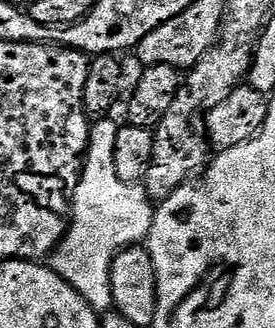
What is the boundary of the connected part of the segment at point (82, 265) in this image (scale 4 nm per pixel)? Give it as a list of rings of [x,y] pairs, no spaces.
[[[101,119],[90,128],[89,147],[85,151],[81,176],[77,179],[77,190],[73,192],[71,206],[71,220],[65,230],[65,238],[51,254],[51,268],[62,277],[88,305],[95,311],[109,311],[113,309],[111,295],[111,263],[121,249],[131,245],[141,245],[148,238],[155,212],[154,202],[144,184],[123,183],[115,171],[115,139],[119,128],[113,119]]]

